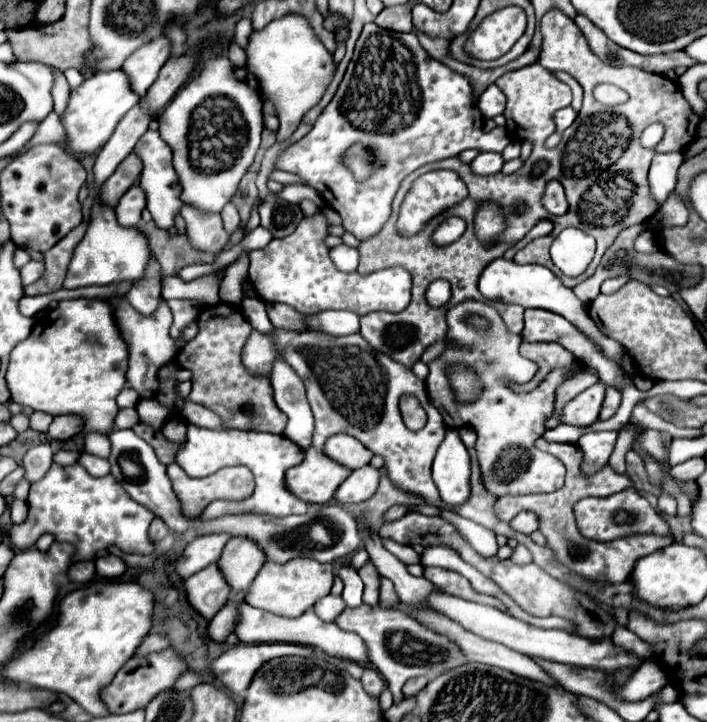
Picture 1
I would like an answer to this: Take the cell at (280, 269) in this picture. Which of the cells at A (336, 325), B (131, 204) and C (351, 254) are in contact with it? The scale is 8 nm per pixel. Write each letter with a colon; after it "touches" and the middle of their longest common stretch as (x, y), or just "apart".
A: touches (335, 309)
B: apart
C: touches (336, 266)

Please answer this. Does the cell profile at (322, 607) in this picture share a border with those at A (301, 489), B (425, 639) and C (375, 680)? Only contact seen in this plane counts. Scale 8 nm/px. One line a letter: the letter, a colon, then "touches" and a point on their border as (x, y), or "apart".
A: apart
B: touches (339, 613)
C: apart

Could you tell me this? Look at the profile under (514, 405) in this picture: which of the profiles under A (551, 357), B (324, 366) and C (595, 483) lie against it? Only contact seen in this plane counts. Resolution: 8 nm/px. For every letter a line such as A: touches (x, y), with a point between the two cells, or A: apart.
A: touches (542, 380)
B: touches (433, 405)
C: touches (542, 492)

